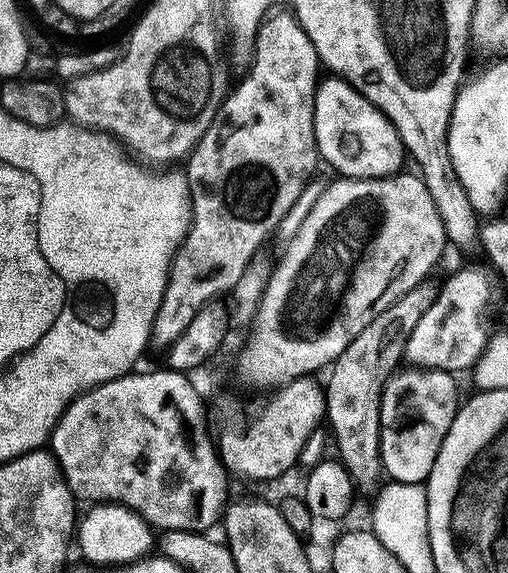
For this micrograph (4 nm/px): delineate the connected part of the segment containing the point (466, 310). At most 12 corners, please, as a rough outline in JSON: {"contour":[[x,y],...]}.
{"contour":[[470,268],[439,285],[404,347],[420,370],[480,361],[492,288]]}

